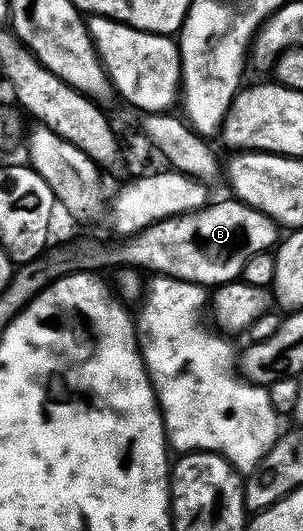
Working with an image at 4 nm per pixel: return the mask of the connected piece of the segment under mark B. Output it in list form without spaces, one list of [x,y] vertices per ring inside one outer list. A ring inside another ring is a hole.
[[[236,199],[228,200],[222,205],[213,203],[198,212],[160,221],[122,240],[122,245],[113,249],[114,263],[134,265],[133,269],[137,271],[150,269],[150,274],[174,277],[176,281],[202,287],[229,287],[240,282],[249,260],[260,253],[270,252],[278,244],[279,226],[266,213],[243,205]]]

